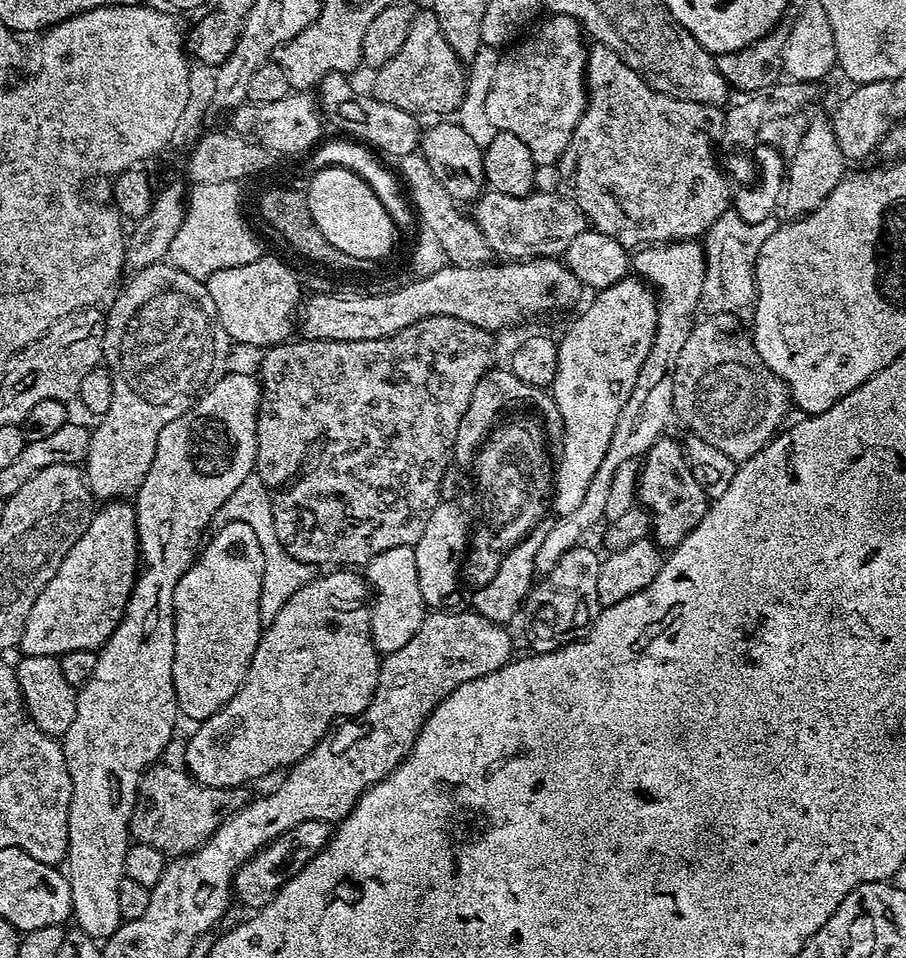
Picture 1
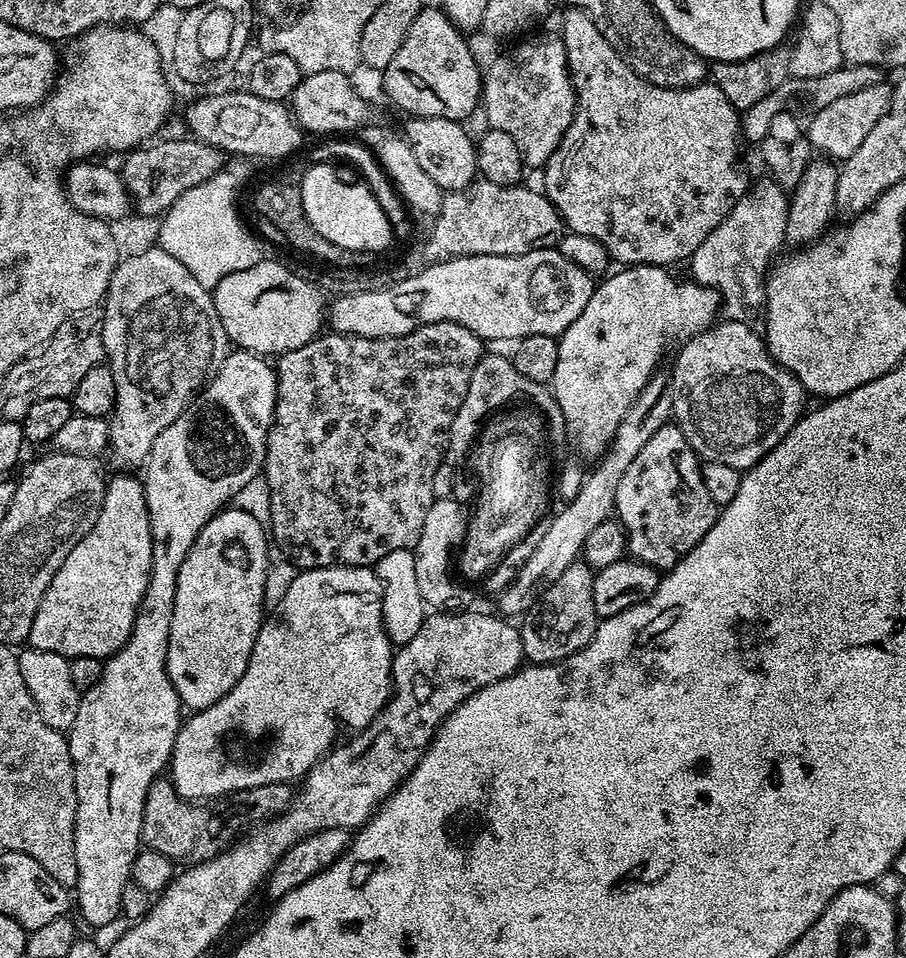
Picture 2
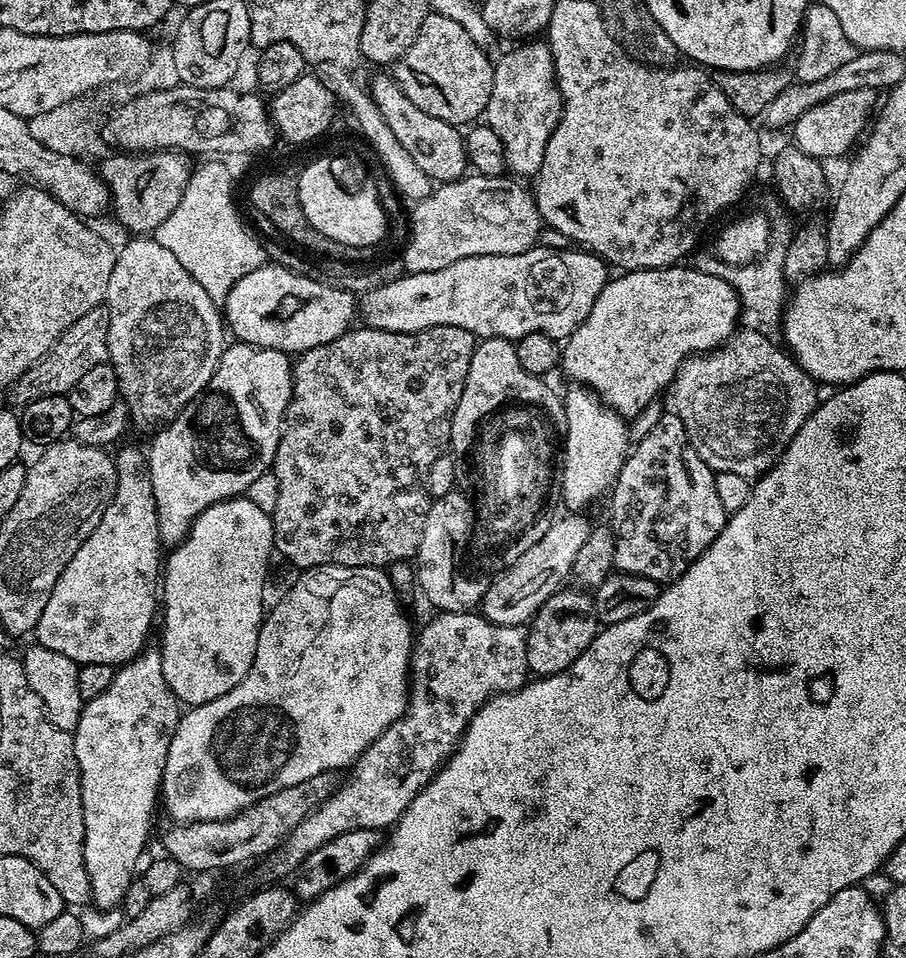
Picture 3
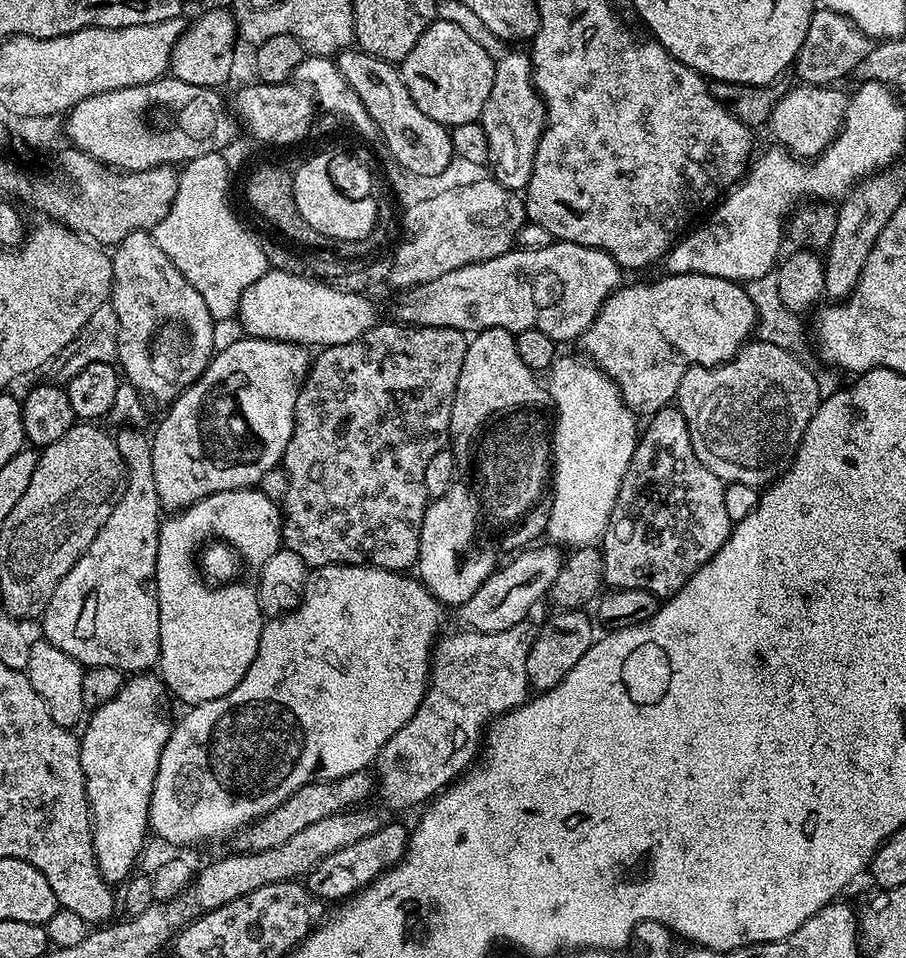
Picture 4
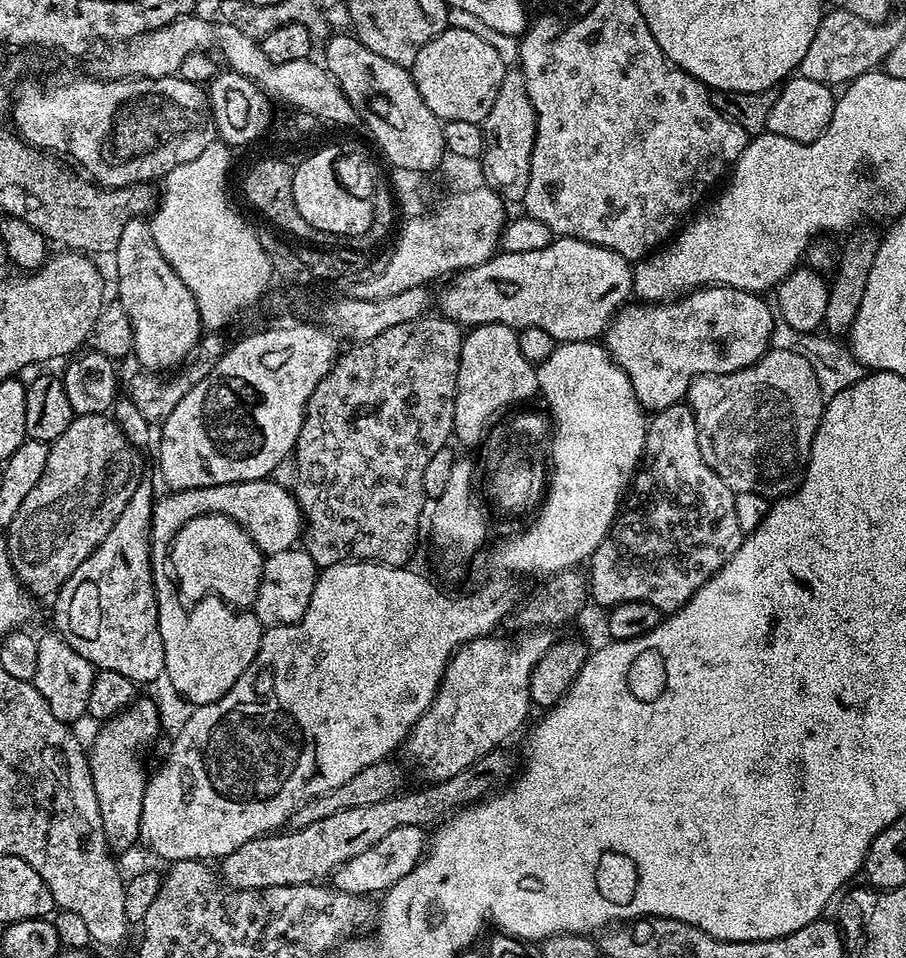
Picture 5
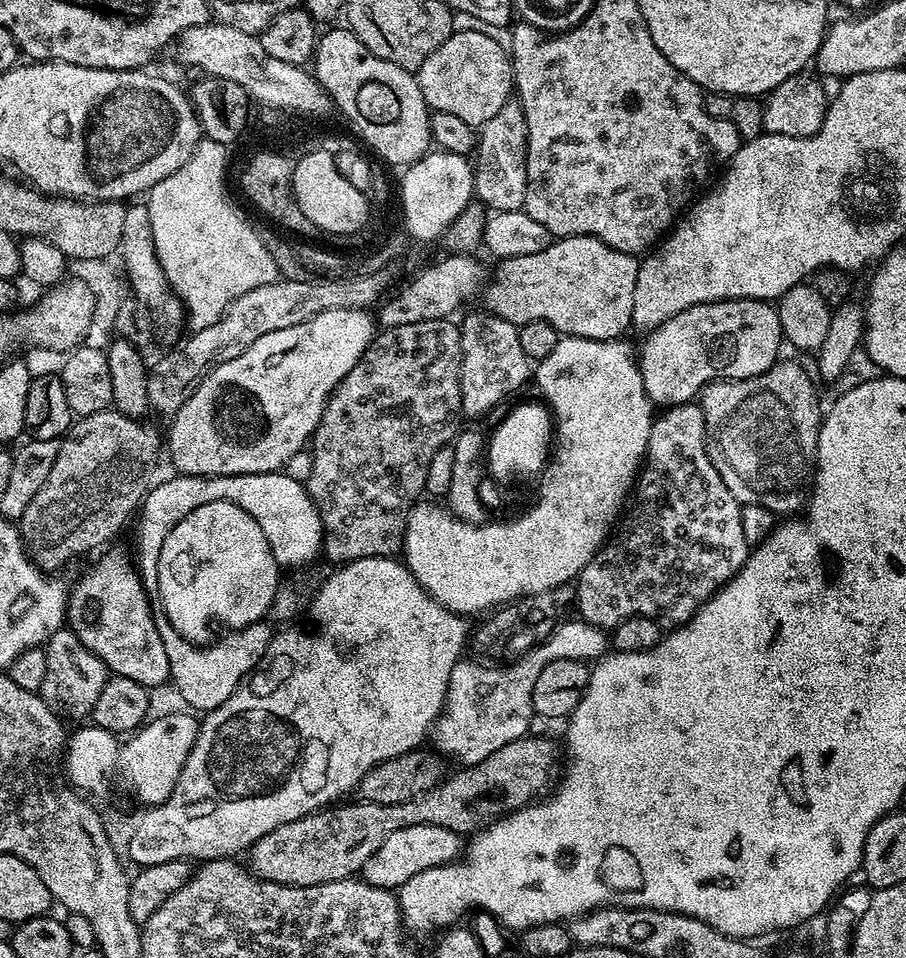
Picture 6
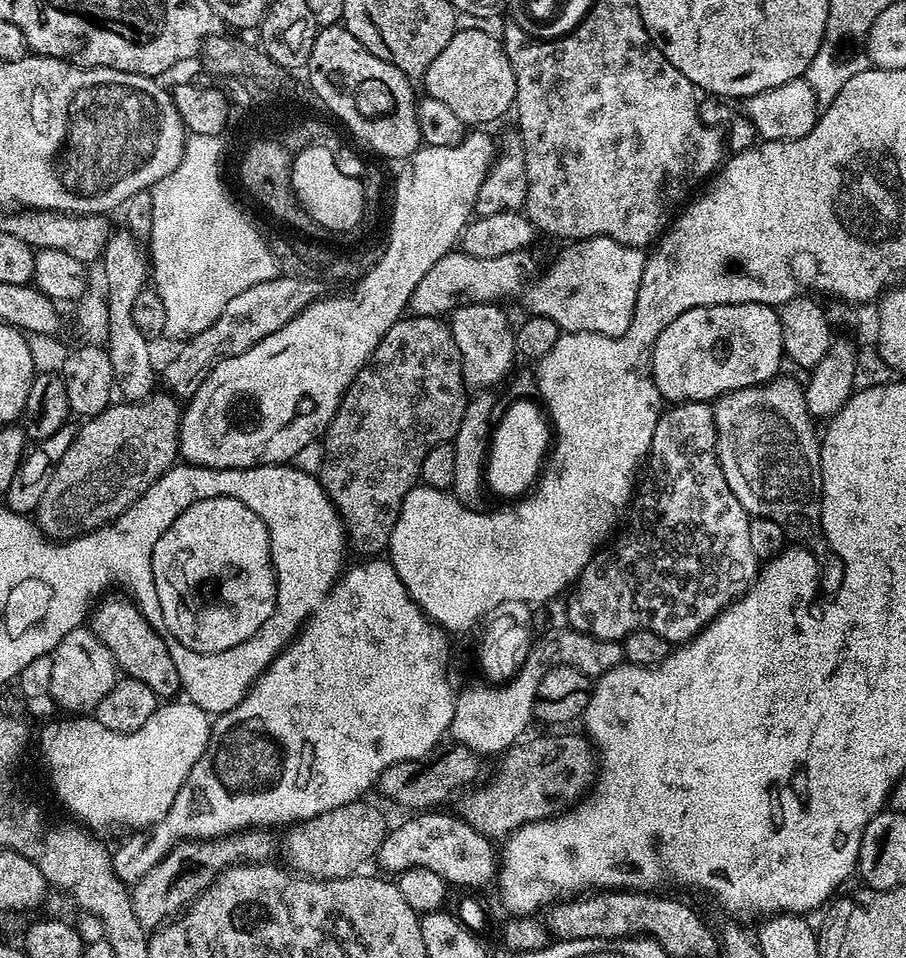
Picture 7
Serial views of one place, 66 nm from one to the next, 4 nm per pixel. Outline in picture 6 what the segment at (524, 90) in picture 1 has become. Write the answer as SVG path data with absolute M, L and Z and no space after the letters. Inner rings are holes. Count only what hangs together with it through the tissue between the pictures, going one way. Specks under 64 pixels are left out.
M510 102L490 118L478 132L478 147L474 153L476 186L474 196L492 212L518 212L526 198L526 118L518 102Z

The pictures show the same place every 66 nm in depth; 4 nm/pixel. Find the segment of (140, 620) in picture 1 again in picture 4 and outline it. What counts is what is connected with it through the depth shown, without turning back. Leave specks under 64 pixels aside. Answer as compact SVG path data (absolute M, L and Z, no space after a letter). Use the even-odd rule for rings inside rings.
M243 339L226 345L224 349L221 347L213 355L208 369L172 401L156 436L154 432L151 437L154 482L165 513L183 512L194 502L215 492L236 492L240 488L259 485L262 474L283 461L294 430L294 410L301 385L298 377L308 374L310 352L305 345L293 344L290 340ZM129 675L122 690L118 690L118 694L110 698L110 702L98 706L87 717L83 725L84 736L82 732L79 737L82 774L86 782L88 808L92 812L92 849L96 855L100 879L110 886L123 885L133 875L132 867L140 856L140 847L143 846L144 839L150 836L148 807L154 790L154 778L158 774L160 755L174 727L173 717L168 717L168 700L170 701L168 687L159 675Z

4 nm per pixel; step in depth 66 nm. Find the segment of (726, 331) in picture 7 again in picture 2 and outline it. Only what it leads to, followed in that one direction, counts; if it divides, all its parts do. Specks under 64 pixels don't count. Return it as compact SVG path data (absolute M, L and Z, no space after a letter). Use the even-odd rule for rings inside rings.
M633 264L631 266L621 267L620 272L616 272L613 276L608 276L604 281L597 283L590 294L590 302L586 302L586 310L582 310L582 314L578 314L578 318L574 318L574 322L570 322L570 326L562 335L558 337L558 366L554 366L554 378L550 382L550 391L553 401L562 410L562 418L564 419L564 431L567 439L572 439L572 444L584 456L592 456L596 458L601 455L611 445L614 434L618 430L618 426L622 422L622 418L626 418L626 410L630 410L630 406L638 398L638 394L642 394L642 390L648 385L648 379L656 373L660 360L660 355L664 352L664 344L671 342L675 336L679 338L687 338L697 332L704 331L705 328L712 327L717 319L718 313L721 311L720 295L713 288L707 288L702 284L697 284L691 278L676 281L671 276L667 267L659 264Z

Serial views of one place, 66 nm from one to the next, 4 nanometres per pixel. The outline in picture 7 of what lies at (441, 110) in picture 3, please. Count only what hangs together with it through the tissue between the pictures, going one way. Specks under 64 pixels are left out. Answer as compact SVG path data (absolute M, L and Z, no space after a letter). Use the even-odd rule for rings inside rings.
M457 30L450 42L446 42L446 50L442 50L424 71L422 83L427 95L438 98L438 102L445 104L457 118L462 118L466 126L488 126L484 124L502 119L507 112L509 115L516 102L514 66L510 66L510 58L506 58L501 37L482 34L482 30Z

